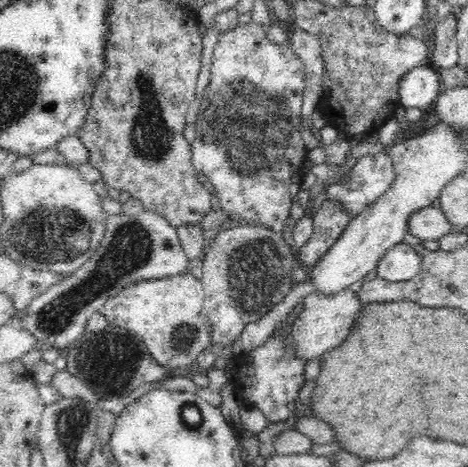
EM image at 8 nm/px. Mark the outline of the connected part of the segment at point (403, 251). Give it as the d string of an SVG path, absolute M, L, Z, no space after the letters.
M399 243L389 249L379 261L374 276L389 282L413 279L422 267L422 257L413 246Z

